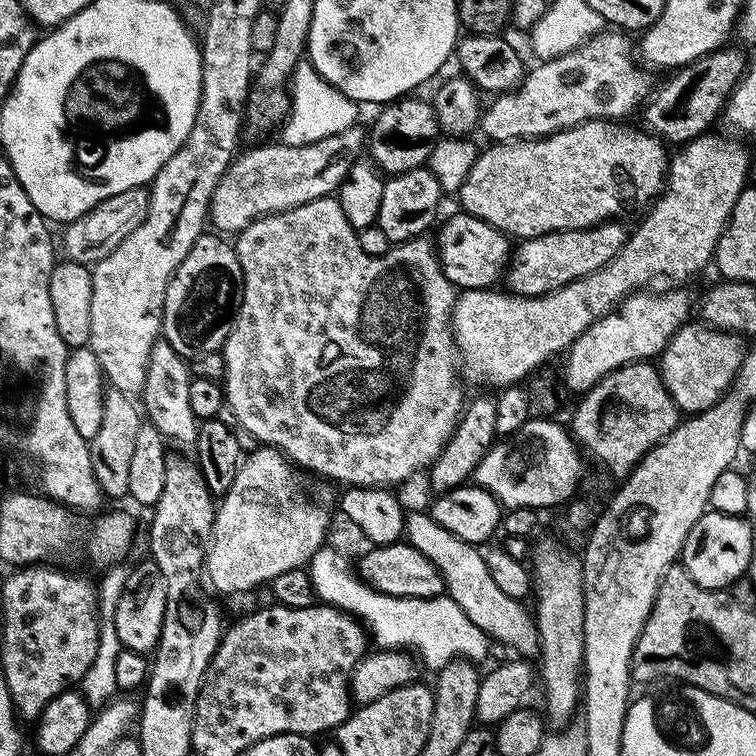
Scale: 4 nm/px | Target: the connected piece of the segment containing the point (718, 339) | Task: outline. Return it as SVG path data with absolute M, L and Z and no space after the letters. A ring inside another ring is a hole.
M703 322L686 323L669 338L668 345L658 357L660 381L681 413L705 412L718 403L736 381L745 351L745 341L734 332L710 328Z

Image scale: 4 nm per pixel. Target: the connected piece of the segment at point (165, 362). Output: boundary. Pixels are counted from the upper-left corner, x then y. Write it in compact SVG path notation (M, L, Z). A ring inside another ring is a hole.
M161 338L154 342L142 393L142 408L147 423L154 425L164 435L165 441L176 450L195 449L198 438L200 425L194 410L190 410L190 382L193 378L189 361L178 355L168 340Z

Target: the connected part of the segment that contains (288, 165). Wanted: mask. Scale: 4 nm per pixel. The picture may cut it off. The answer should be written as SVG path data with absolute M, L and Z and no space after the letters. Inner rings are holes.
M360 126L342 130L338 134L330 134L330 138L322 138L318 142L310 142L306 146L290 146L283 142L264 144L250 152L241 151L232 164L224 171L218 186L212 195L208 207L210 224L217 233L238 234L250 222L275 212L285 212L294 206L302 206L306 202L314 202L323 196L333 195L346 178L356 160L361 159L366 148L366 132Z

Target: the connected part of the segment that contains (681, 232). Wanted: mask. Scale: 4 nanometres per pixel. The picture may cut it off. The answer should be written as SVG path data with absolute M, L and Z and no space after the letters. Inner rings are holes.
M705 134L699 136L697 140L689 140L687 144L679 149L680 152L671 157L668 166L668 175L663 192L660 193L658 199L643 213L644 221L637 226L636 229L631 229L630 235L625 239L622 250L618 250L618 254L614 254L614 258L610 258L610 262L606 262L606 266L602 266L598 270L594 270L594 274L586 274L582 278L578 278L574 282L570 282L566 286L562 286L558 290L548 292L544 296L517 296L507 290L496 292L492 288L469 288L461 291L456 297L456 305L452 311L452 338L456 342L456 351L462 357L462 376L465 381L473 380L476 384L493 384L493 389L499 390L507 388L510 384L520 384L524 379L531 374L535 368L540 368L547 362L551 356L567 353L568 347L579 338L580 335L587 330L594 322L602 319L606 313L612 311L616 305L625 300L627 296L647 289L655 280L676 280L672 282L684 282L680 280L688 280L691 276L696 276L704 267L713 263L716 247L720 241L720 235L724 233L724 228L728 225L730 214L734 210L734 202L738 202L738 198L743 194L748 180L748 152L739 144L739 139L728 136L712 136L713 134Z

